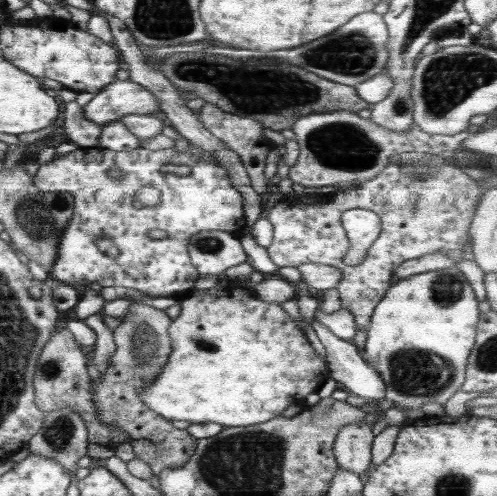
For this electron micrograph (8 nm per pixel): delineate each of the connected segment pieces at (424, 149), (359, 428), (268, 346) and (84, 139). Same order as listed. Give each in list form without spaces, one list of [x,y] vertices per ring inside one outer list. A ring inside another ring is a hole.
[[[355,112],[310,114],[296,120],[291,130],[300,145],[300,156],[287,177],[308,188],[337,185],[339,182],[352,184],[353,180],[364,184],[384,171],[391,156],[407,152],[444,156],[447,164],[453,164],[454,150],[461,146],[460,142],[464,142],[468,134],[464,131],[452,136],[428,134],[417,128],[416,124],[412,124],[406,133],[388,131]]]
[[[371,419],[344,425],[334,441],[333,453],[338,466],[365,478],[371,463],[374,437]]]
[[[214,289],[213,290],[198,290],[194,296],[190,294],[190,298],[183,300],[180,298],[181,311],[180,314],[172,319],[170,326],[168,327],[168,334],[170,340],[172,340],[172,352],[166,365],[160,369],[158,377],[141,388],[140,400],[144,402],[145,406],[153,411],[156,415],[162,418],[166,418],[170,421],[173,420],[187,420],[191,423],[202,424],[214,422],[223,426],[252,426],[252,424],[260,424],[268,422],[268,420],[280,416],[282,411],[288,409],[292,404],[303,404],[306,396],[310,392],[317,392],[328,377],[331,376],[327,368],[327,362],[324,362],[320,358],[320,354],[316,354],[314,346],[310,344],[305,332],[298,326],[298,323],[290,318],[290,315],[282,309],[279,304],[272,302],[264,302],[258,297],[248,298],[248,300],[238,300],[238,298],[232,298],[232,296],[218,296],[214,300]]]
[[[76,101],[62,105],[60,121],[64,123],[64,132],[68,140],[80,148],[99,147],[97,139],[101,134],[101,126],[84,117],[83,106]]]

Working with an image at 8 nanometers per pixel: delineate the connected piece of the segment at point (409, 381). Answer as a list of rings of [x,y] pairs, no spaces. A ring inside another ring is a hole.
[[[452,267],[400,280],[375,306],[361,351],[386,383],[384,399],[406,407],[402,412],[410,422],[424,416],[424,404],[446,404],[464,383],[481,315],[478,302],[465,275]]]

